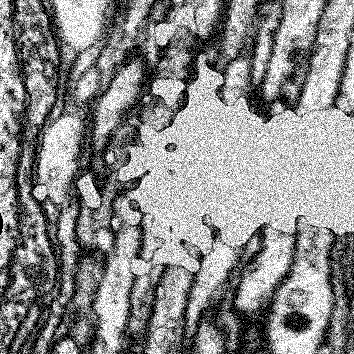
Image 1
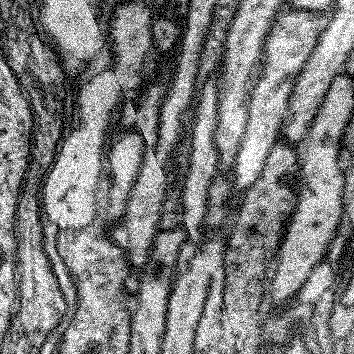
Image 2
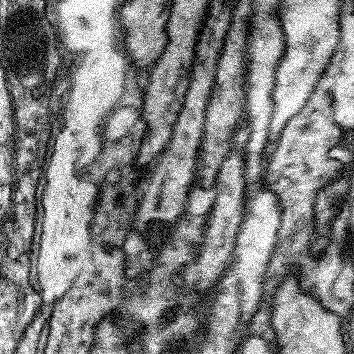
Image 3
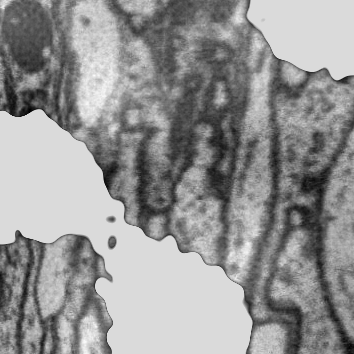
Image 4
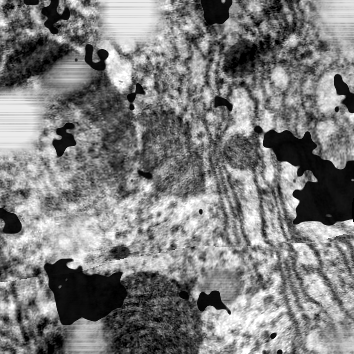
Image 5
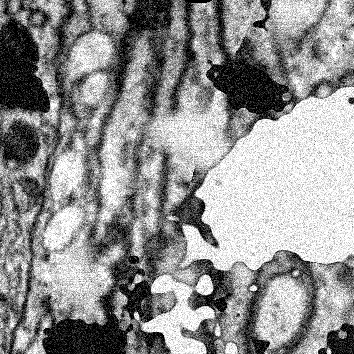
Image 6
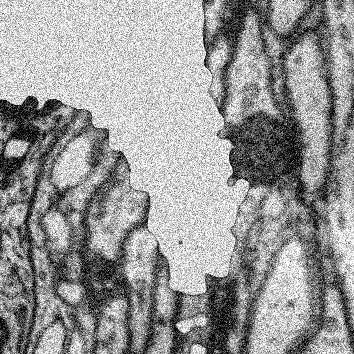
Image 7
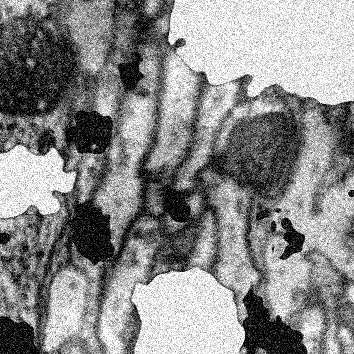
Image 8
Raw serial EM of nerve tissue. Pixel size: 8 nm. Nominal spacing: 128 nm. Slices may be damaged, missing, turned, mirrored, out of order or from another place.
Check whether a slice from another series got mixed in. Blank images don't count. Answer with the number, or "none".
5

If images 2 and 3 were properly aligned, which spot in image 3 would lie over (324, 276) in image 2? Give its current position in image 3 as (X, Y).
(342, 285)

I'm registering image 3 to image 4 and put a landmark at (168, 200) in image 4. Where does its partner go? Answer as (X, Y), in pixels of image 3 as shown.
(170, 198)

